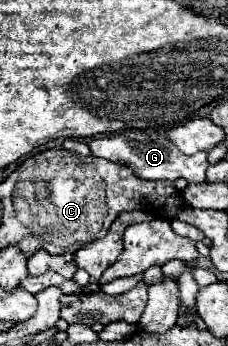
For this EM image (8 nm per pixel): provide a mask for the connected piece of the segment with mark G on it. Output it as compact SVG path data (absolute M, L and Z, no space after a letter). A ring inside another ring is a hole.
M130 130L130 136L128 136L128 134L118 132L118 134L94 138L90 142L90 150L92 150L92 156L100 156L100 158L106 158L110 162L122 164L122 166L134 170L134 174L138 174L146 180L172 180L174 182L178 178L184 178L188 184L206 182L206 168L208 168L206 152L186 156L164 134L158 136L156 132Z

